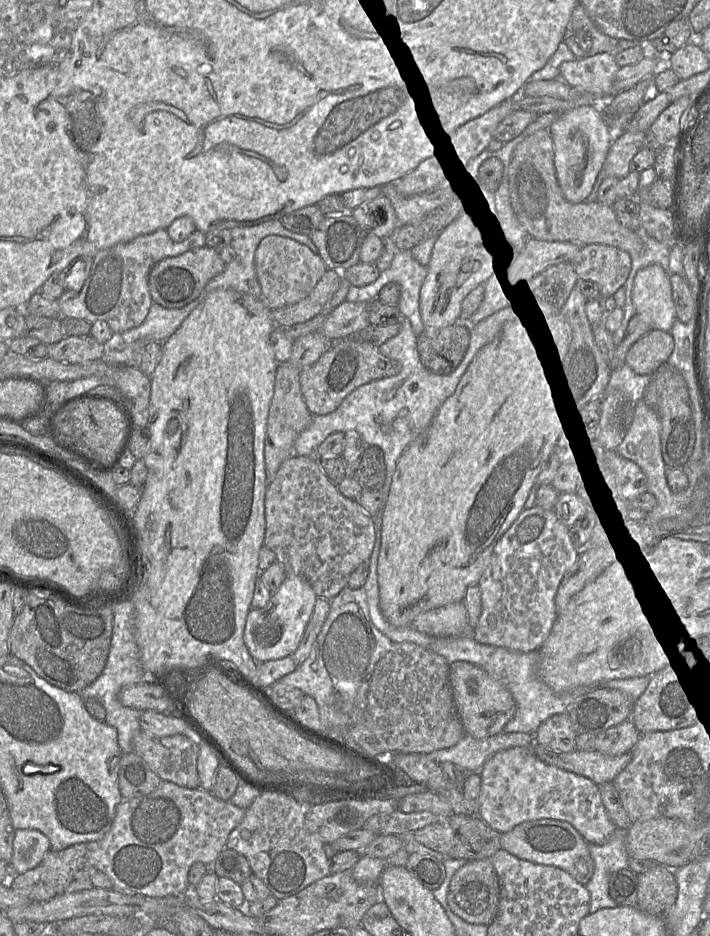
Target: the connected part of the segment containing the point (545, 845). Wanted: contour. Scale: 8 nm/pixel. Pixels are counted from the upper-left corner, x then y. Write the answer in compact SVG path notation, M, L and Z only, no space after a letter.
M541 819L521 823L511 831L502 833L500 843L501 849L512 855L536 864L558 867L583 885L588 883L594 873L589 843L566 821Z

